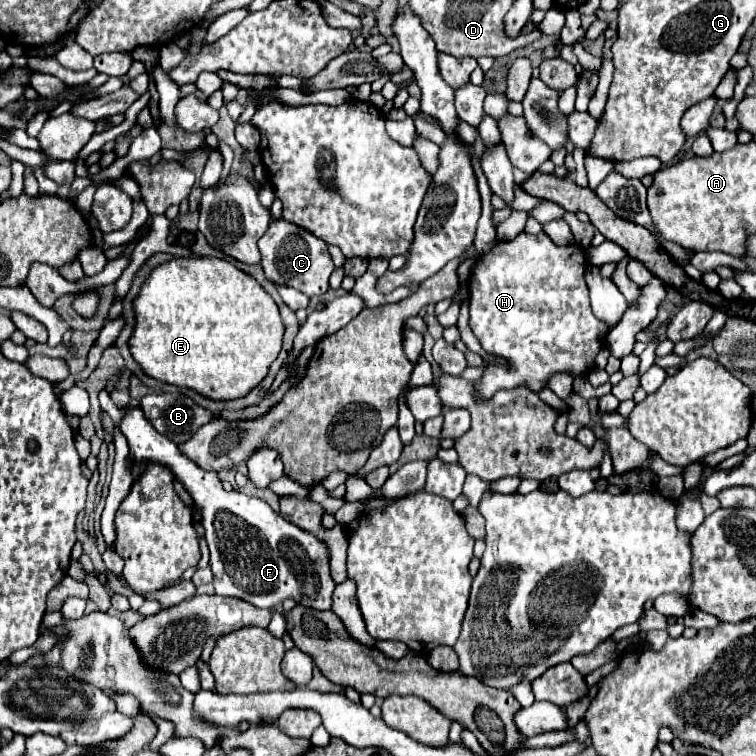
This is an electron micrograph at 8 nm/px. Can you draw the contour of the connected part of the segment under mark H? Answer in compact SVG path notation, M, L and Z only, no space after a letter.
M522 232L510 242L496 242L490 252L478 258L468 284L470 328L486 352L504 356L512 366L512 370L502 370L498 366L486 368L486 374L476 382L482 398L490 398L494 392L514 386L526 386L538 392L544 386L546 378L554 372L570 372L572 376L580 376L594 368L594 358L604 346L608 326L590 310L588 286L584 282L586 268L588 260L582 248L578 248L576 244L556 246L544 232Z

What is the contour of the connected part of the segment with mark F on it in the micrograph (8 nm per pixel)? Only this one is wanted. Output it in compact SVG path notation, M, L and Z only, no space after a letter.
M140 408L126 414L120 430L128 440L130 458L134 462L158 460L168 466L190 492L194 504L202 506L202 526L210 548L212 584L216 594L236 596L266 610L280 608L286 598L292 598L306 608L330 610L336 582L330 576L328 548L322 540L282 518L282 514L274 512L264 500L250 498L240 490L226 492L216 472L202 470L186 458L178 444L170 442L170 438L158 434L154 426L150 426Z

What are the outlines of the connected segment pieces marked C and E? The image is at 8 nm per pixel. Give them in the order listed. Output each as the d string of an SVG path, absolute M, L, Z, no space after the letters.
M284 218L272 220L266 234L258 240L258 248L262 254L260 264L268 280L282 286L292 286L308 298L322 296L328 290L328 278L334 270L332 258L328 254L328 244L314 234L308 234L308 230L302 230L302 226L294 226Z
M214 256L178 258L156 266L132 302L136 324L130 336L130 352L140 368L166 384L192 388L208 398L232 400L246 396L266 374L282 348L284 324L276 302L262 290L256 278Z

